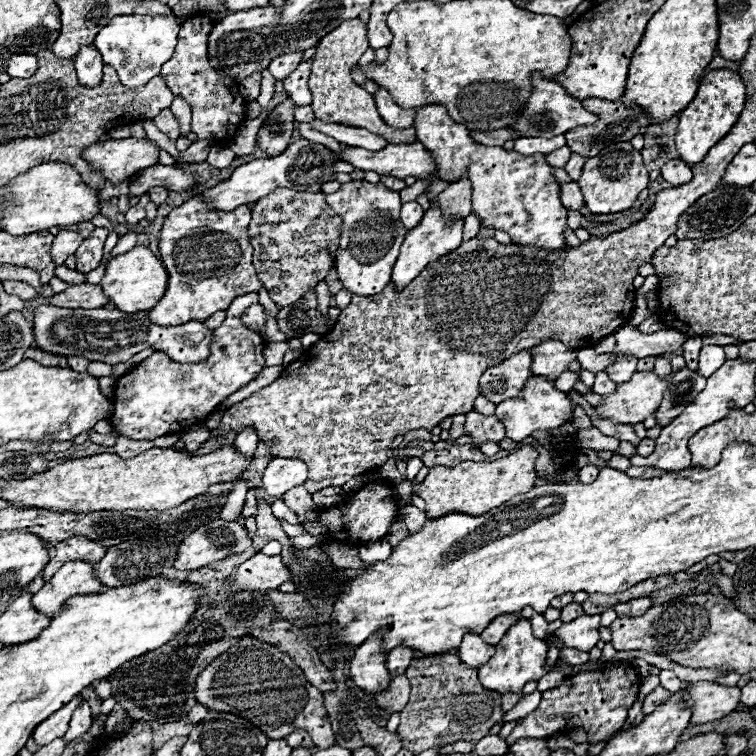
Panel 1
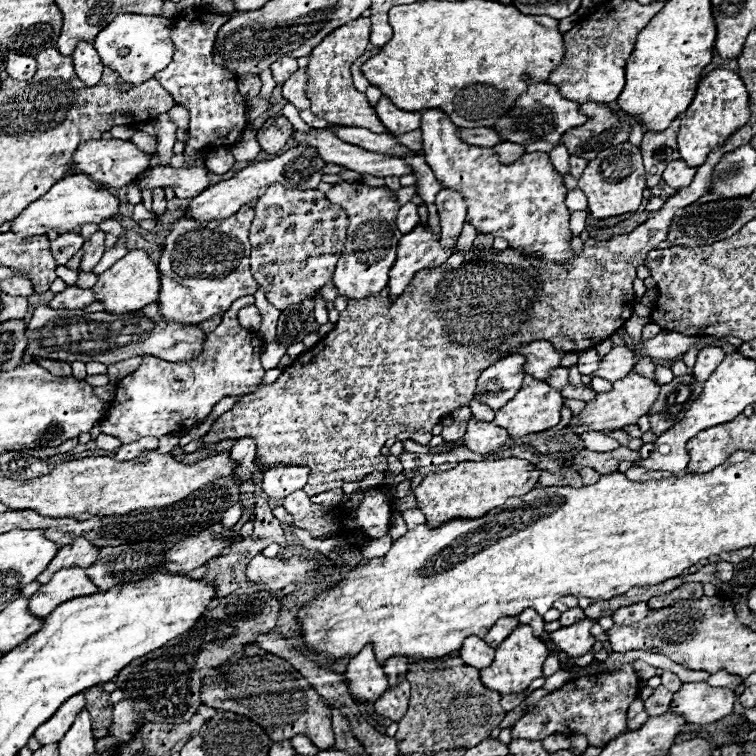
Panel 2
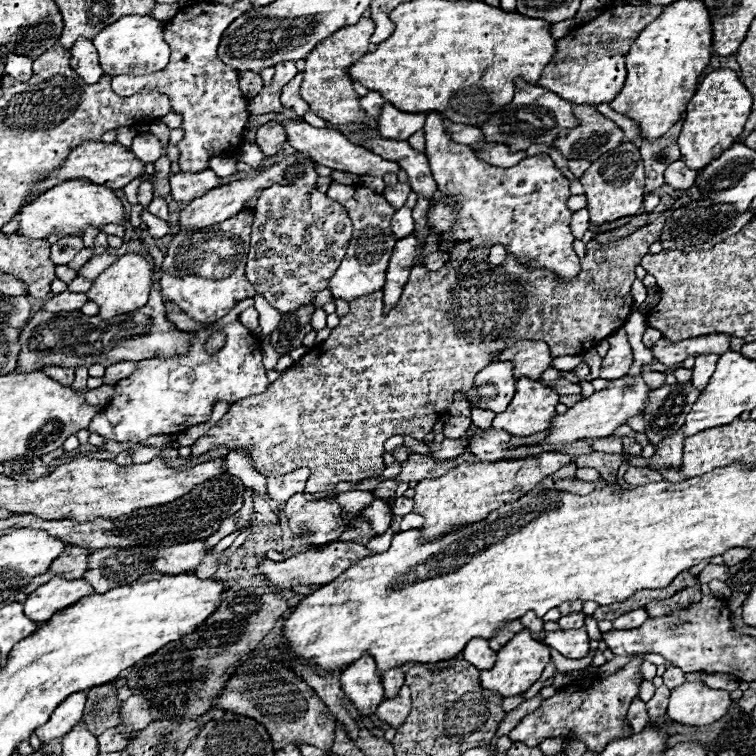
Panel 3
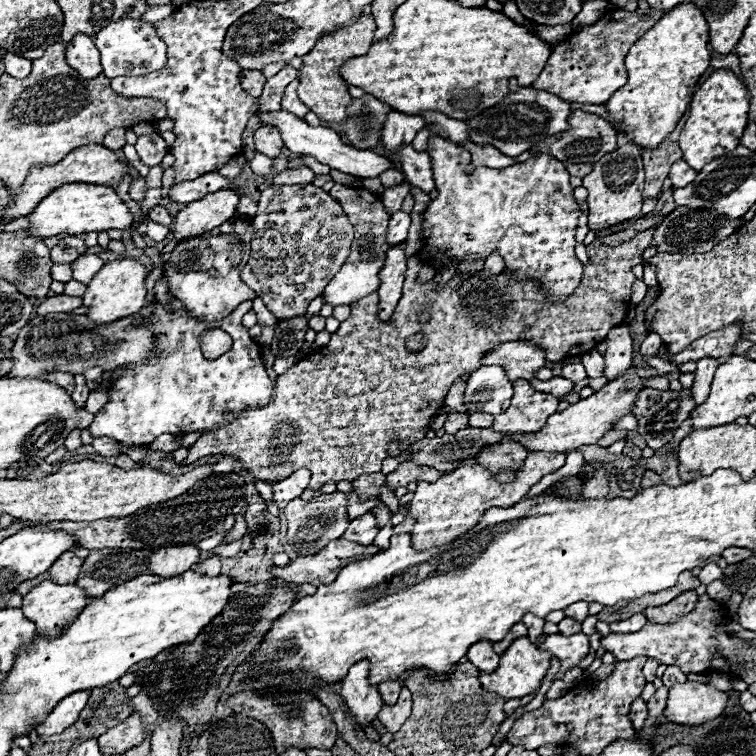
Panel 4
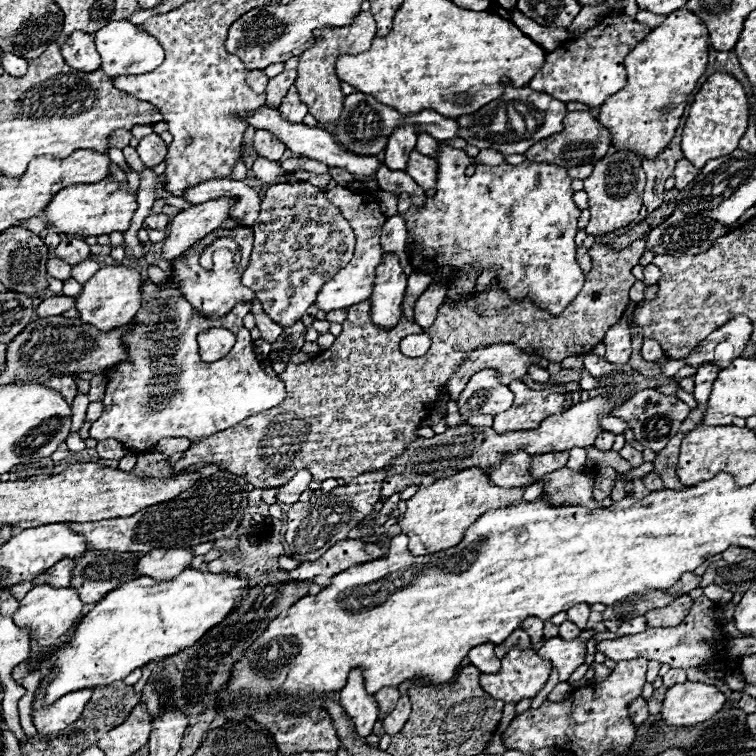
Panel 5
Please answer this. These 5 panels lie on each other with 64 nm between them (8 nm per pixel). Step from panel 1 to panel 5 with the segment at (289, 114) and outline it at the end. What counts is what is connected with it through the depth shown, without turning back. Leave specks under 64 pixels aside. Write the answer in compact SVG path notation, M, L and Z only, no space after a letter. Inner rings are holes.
M256 130L254 134L254 150L258 152L258 156L264 156L268 160L278 160L282 158L286 146L272 134L268 134L266 130Z

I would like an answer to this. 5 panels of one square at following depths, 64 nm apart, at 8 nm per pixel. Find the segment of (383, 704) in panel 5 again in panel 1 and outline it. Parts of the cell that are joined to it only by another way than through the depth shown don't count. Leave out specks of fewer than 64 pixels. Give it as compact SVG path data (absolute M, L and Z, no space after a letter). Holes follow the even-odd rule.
M404 644L392 648L392 652L388 652L388 670L390 670L390 674L392 676L396 676L400 672L404 674L408 664L412 662L412 658L414 658L414 650L412 648L408 648Z

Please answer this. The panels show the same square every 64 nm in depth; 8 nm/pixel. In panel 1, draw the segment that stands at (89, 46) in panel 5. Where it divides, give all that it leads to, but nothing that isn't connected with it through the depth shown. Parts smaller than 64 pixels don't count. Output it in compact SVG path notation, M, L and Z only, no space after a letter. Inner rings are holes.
M84 46L76 56L74 56L74 62L76 62L76 72L78 72L78 80L82 86L86 88L96 88L102 84L102 58L100 58L100 52L94 50L92 46Z

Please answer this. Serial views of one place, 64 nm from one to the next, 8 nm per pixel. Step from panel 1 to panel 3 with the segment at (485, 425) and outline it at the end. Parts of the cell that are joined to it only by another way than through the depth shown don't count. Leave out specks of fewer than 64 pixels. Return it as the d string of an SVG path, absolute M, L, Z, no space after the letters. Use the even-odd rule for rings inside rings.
M486 428L480 434L474 434L468 442L468 450L478 456L480 462L496 462L496 460L512 460L512 456L506 456L504 452L508 448L514 448L508 444L510 434L506 430L492 430Z

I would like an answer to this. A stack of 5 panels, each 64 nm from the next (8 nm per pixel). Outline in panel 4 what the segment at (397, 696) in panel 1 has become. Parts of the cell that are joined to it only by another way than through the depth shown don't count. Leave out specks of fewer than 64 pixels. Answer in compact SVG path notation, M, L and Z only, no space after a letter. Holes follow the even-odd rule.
M404 686L400 692L400 698L394 706L384 704L378 712L378 720L386 726L388 732L398 732L400 726L408 720L410 716L410 708L412 708L412 700L410 700L410 690Z

